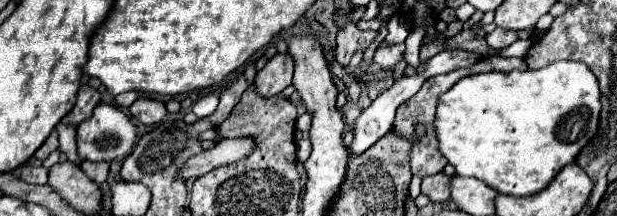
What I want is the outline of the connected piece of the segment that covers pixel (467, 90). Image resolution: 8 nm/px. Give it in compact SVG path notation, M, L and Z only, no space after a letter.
M555 61L543 69L537 71L511 71L511 73L481 73L481 75L471 75L469 79L461 79L457 81L447 93L443 93L439 97L437 103L437 119L435 119L435 127L437 127L437 135L439 135L439 147L441 153L447 157L447 161L455 167L457 175L467 175L467 177L477 177L483 183L487 183L489 187L497 189L499 193L505 195L513 195L513 197L529 197L529 195L537 195L543 189L547 189L547 185L555 179L555 175L569 163L573 163L579 155L579 151L597 135L599 131L599 115L601 115L601 89L597 83L597 77L591 73L591 69L581 63L581 61Z

